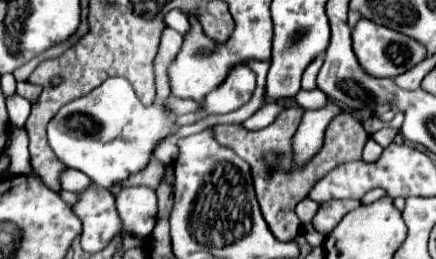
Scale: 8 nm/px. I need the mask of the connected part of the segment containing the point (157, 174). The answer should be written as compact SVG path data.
M151 158L149 164L141 172L135 172L129 178L125 178L121 188L127 188L127 186L147 186L147 188L157 190L161 180L163 180L163 176L165 176L165 170L167 170L167 164Z

